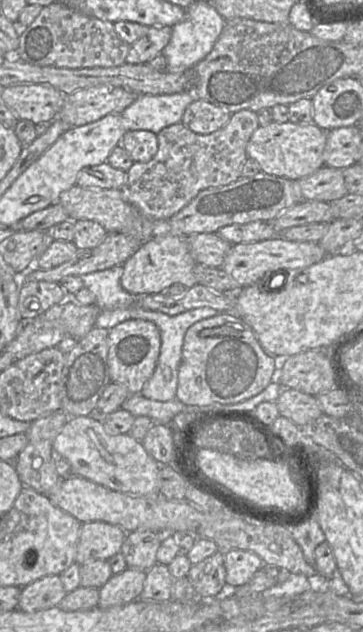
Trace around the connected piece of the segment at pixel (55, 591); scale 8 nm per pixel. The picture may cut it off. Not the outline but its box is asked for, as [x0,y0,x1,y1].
[18,575,67,613]

